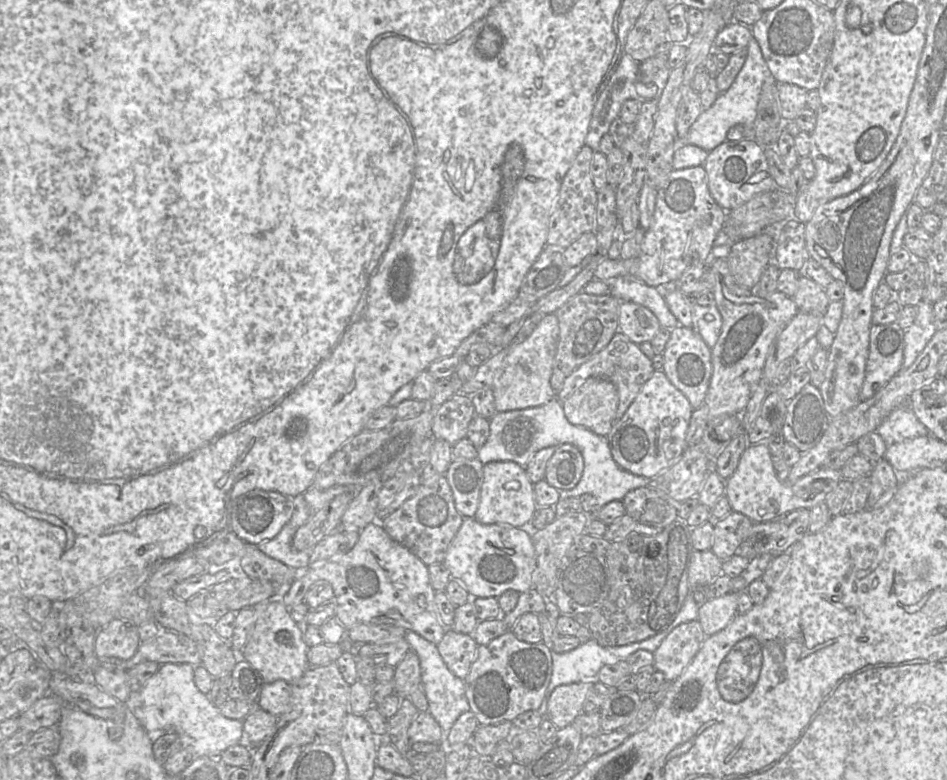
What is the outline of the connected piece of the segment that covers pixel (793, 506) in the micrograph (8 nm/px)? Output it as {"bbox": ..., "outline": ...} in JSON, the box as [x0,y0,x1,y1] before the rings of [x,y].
{"bbox":[725,443,843,522],"outline":[[[766,443],[749,444],[742,453],[735,472],[726,480],[725,496],[734,512],[754,522],[768,522],[788,512],[811,509],[825,502],[827,494],[843,479],[840,470],[820,468],[795,483],[780,481],[775,473],[772,455]]]}

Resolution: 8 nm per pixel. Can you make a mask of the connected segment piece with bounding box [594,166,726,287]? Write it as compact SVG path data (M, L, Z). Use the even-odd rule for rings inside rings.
M703 166L673 170L663 187L657 189L656 206L650 227L644 233L641 253L632 259L605 258L598 265L597 280L632 275L652 287L674 285L693 259L708 262L714 240L723 228L726 211L712 198Z

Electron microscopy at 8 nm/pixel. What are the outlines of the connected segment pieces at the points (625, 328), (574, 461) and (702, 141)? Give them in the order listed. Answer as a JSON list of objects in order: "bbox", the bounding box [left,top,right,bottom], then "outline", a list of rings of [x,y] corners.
[{"bbox":[619,301,661,344],"outline":[[[621,301],[619,330],[635,344],[650,342],[661,329],[657,317],[640,304]]]},{"bbox":[545,443,584,490],"outline":[[[565,443],[556,447],[548,460],[545,480],[557,490],[570,490],[580,481],[583,470],[584,460],[579,449]]]},{"bbox":[680,38,772,152],"outline":[[[751,38],[746,49],[747,58],[745,63],[730,88],[720,93],[712,106],[700,113],[690,127],[687,136],[680,139],[680,144],[695,145],[710,152],[727,141],[726,136],[731,127],[737,124],[754,127],[762,85],[765,79],[772,75],[755,38]]]}]

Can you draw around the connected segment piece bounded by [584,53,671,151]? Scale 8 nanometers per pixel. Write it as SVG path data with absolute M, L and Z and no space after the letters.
M623 53L607 85L594 105L584 144L594 151L599 151L600 140L604 134L608 133L611 123L616 118L619 118L620 108L624 101L628 99L633 99L640 103L649 101L638 93L640 86L646 86L648 88L648 84L655 85L657 87L657 93L654 99L650 101L658 102L666 86L670 70L668 67L665 67L659 70L654 76L641 77L639 73L639 62L634 60L630 55Z

